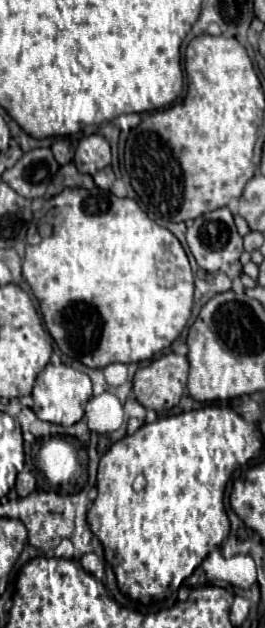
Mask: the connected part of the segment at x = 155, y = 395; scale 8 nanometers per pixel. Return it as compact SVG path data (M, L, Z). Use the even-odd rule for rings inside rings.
M167 353L145 367L139 367L133 377L133 393L145 409L173 409L187 385L187 357Z

